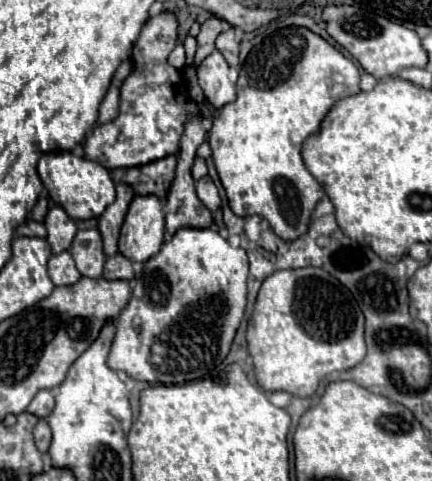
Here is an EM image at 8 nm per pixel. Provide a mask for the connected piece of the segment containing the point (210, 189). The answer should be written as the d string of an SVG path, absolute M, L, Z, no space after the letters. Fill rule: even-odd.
M208 175L196 181L196 193L198 193L200 201L202 201L210 211L216 211L216 209L220 207L220 195L218 195L218 189L216 189L214 181L212 181Z

